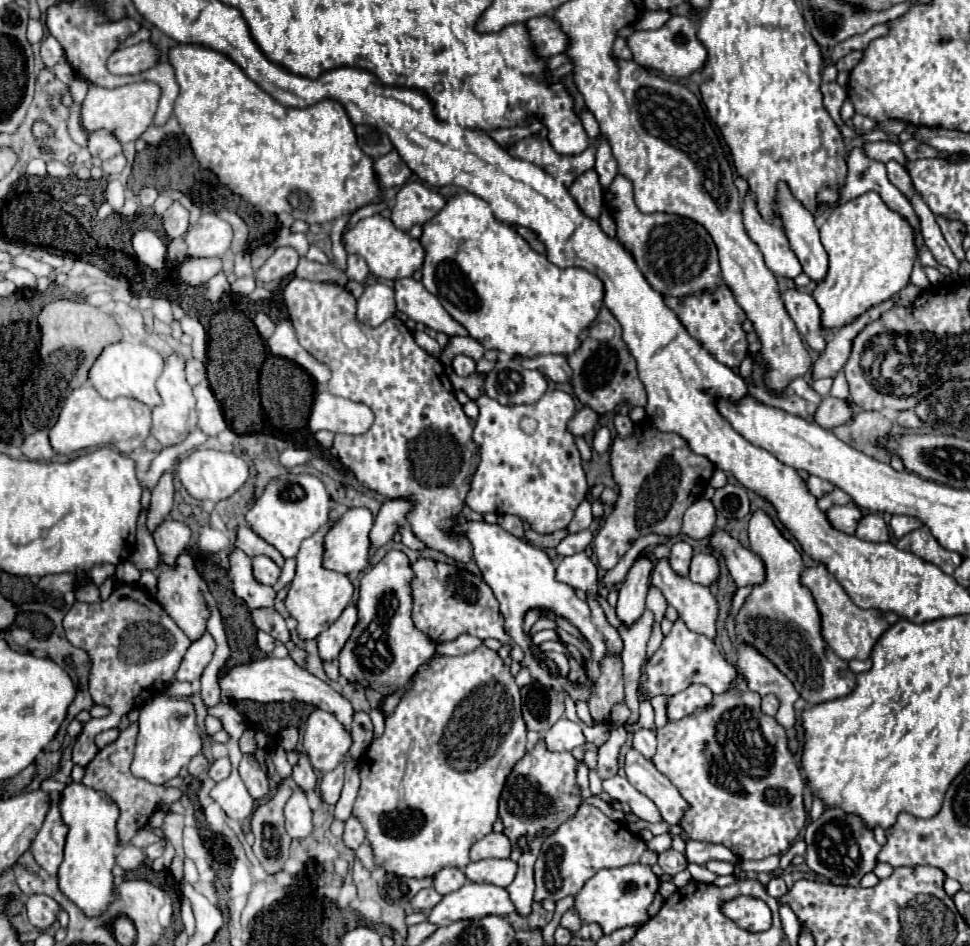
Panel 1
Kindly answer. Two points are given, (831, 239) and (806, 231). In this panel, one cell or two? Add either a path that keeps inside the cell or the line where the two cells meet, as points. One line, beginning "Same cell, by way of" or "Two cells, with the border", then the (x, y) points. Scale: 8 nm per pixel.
Two cells, with the border (813, 284), (822, 281), (826, 277), (829, 263), (826, 250), (822, 247), (819, 223)

